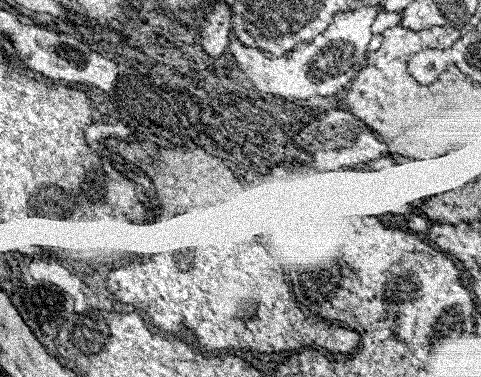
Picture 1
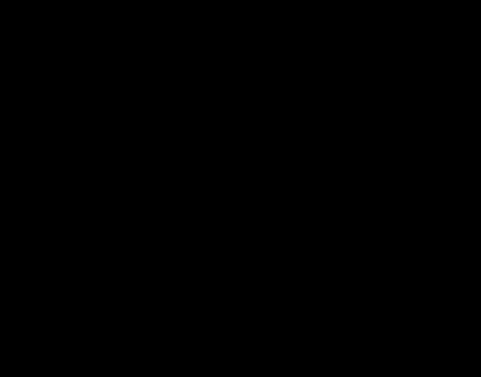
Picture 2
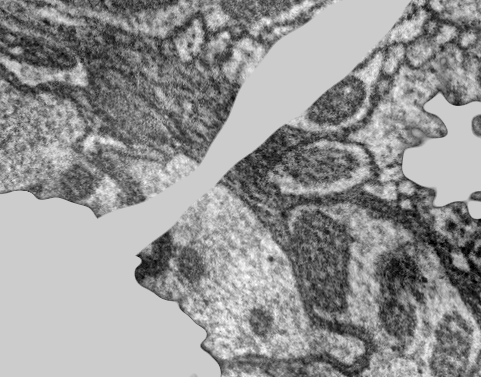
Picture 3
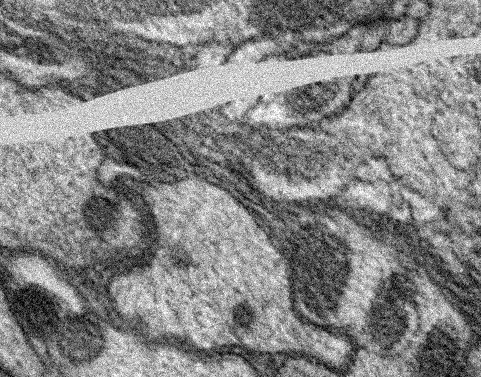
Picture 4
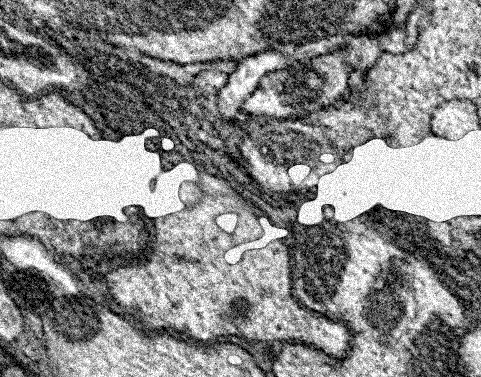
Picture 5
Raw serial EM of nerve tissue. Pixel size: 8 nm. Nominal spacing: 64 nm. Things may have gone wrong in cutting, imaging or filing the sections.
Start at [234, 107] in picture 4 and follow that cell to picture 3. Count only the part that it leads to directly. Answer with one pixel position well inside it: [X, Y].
[218, 45]

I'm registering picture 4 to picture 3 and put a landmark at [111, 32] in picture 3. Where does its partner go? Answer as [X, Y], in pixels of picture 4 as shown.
[125, 35]

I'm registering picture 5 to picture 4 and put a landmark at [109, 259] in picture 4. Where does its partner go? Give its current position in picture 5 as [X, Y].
[108, 250]

